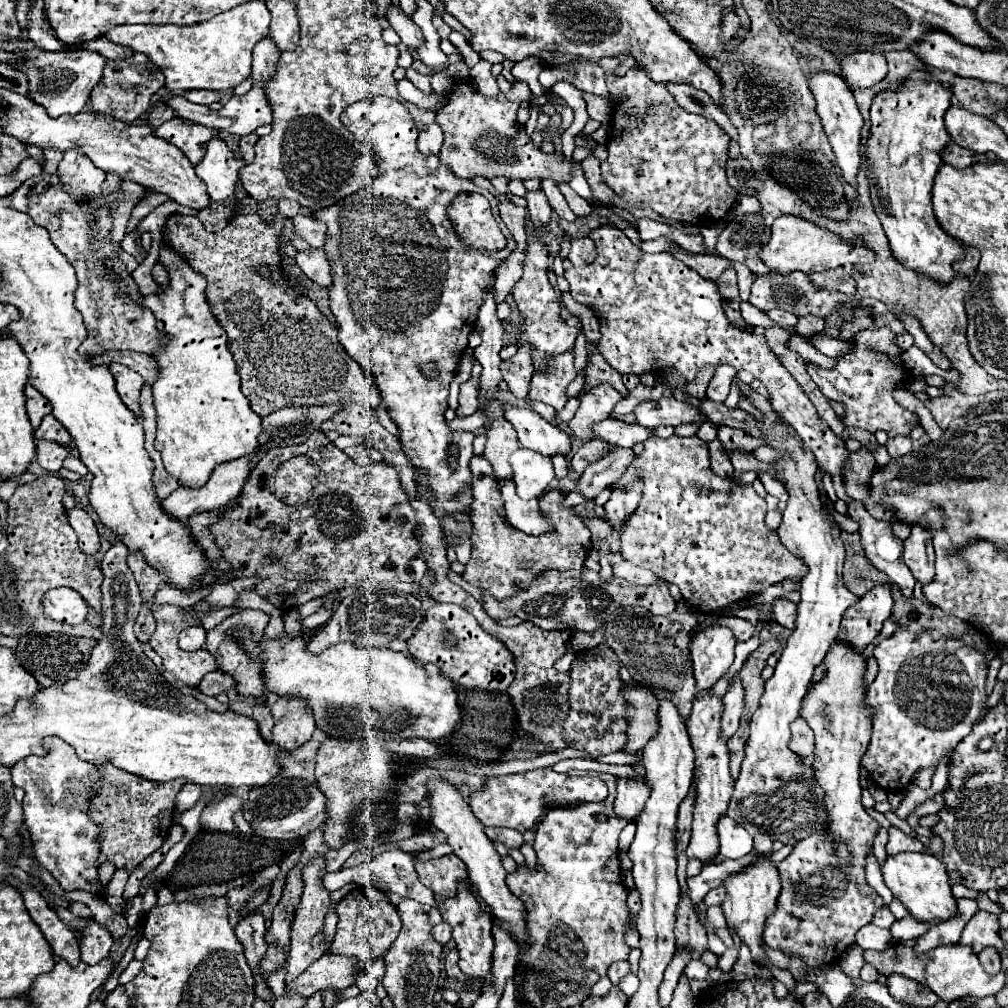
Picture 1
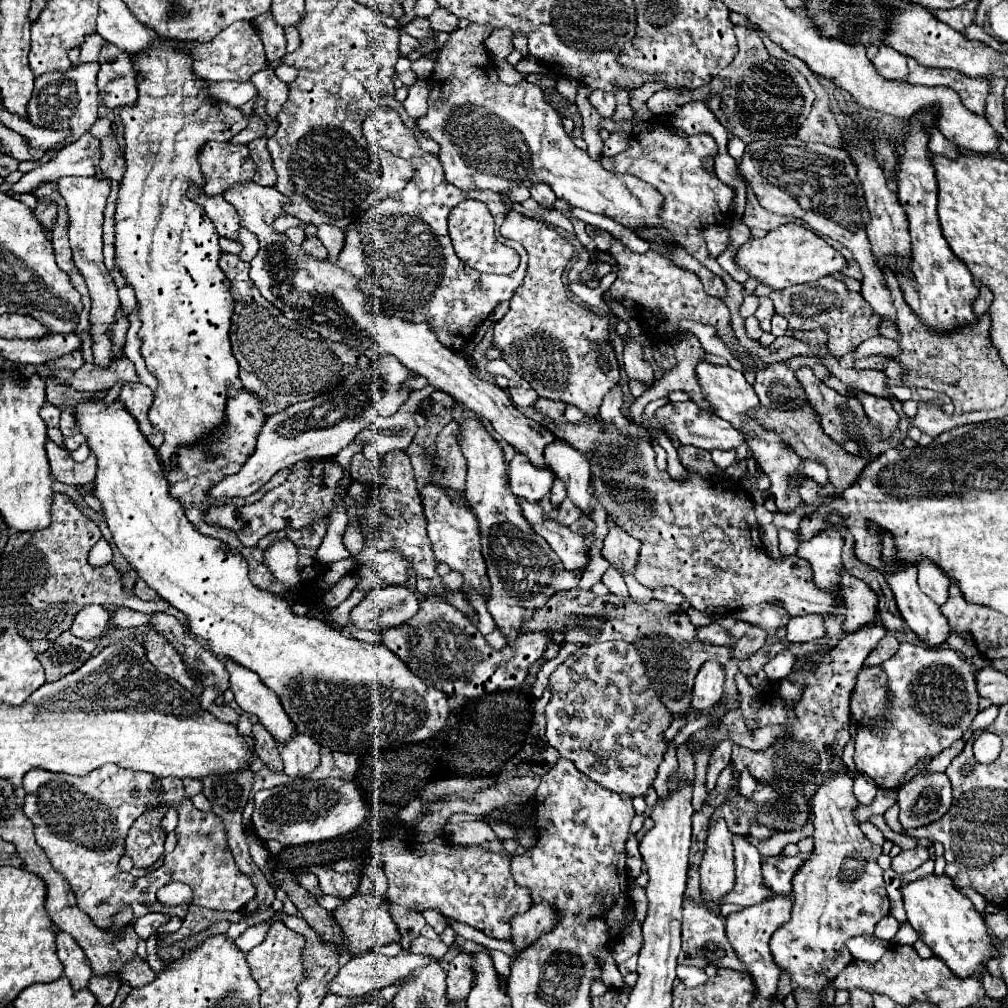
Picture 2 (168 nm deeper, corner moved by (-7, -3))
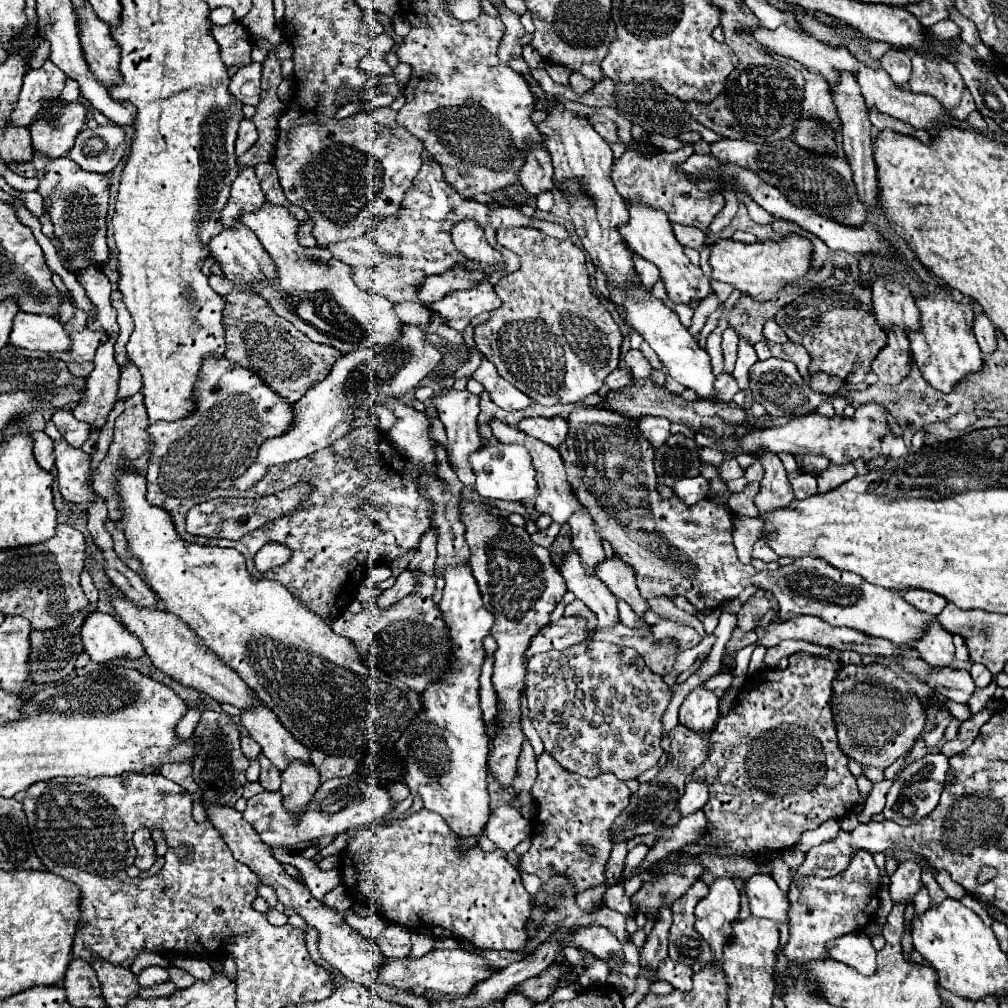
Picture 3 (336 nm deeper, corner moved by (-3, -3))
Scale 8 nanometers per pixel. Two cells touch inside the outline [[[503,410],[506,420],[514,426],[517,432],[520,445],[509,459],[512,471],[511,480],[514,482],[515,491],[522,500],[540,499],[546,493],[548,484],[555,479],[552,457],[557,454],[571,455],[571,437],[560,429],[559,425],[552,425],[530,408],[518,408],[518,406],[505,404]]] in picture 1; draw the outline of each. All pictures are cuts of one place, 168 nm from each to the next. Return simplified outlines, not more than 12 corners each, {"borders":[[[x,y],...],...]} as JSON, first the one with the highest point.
{"borders":[[[505,404],[521,447],[571,455],[571,437],[530,408]],[[519,447],[511,480],[522,500],[540,499],[555,479],[552,457]]]}

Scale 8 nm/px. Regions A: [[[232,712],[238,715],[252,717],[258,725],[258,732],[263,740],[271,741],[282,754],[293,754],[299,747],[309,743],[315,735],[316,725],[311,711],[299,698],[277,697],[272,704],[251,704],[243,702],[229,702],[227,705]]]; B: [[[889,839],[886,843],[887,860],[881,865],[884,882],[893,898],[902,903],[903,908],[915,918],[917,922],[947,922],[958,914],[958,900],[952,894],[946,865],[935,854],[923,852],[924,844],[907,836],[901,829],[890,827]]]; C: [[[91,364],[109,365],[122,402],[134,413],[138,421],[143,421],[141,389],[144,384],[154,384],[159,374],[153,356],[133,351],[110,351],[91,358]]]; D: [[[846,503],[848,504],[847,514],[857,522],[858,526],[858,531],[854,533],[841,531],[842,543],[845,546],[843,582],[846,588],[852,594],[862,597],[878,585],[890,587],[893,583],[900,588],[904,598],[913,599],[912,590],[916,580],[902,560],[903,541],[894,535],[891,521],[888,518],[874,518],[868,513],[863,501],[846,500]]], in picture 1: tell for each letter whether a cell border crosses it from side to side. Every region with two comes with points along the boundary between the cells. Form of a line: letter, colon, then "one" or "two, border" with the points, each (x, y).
A: two, border (270, 704), (272, 717), (271, 740)
B: two, border (922, 852), (904, 851), (887, 856)
C: two, border (109, 365), (112, 362), (117, 362), (130, 367), (143, 379), (144, 383)
D: two, border (857, 532), (865, 557), (891, 582)

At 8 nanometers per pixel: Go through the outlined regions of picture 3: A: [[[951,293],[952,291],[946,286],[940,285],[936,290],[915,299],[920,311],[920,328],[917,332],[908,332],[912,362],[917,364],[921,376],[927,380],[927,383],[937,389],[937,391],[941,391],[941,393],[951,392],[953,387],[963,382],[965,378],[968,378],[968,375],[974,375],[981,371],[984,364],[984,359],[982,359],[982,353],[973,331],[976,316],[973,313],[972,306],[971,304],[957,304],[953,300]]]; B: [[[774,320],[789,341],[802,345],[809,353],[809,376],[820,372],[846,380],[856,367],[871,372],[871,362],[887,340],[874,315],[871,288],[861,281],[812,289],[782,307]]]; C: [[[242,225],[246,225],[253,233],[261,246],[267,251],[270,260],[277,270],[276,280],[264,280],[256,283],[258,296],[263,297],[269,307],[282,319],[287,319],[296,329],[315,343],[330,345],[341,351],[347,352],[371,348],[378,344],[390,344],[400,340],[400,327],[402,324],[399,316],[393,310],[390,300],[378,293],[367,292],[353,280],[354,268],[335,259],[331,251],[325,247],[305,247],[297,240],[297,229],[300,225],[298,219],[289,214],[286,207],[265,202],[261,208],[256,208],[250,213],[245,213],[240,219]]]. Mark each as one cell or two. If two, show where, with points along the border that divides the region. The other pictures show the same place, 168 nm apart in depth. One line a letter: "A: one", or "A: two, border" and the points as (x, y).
A: one
B: one
C: one

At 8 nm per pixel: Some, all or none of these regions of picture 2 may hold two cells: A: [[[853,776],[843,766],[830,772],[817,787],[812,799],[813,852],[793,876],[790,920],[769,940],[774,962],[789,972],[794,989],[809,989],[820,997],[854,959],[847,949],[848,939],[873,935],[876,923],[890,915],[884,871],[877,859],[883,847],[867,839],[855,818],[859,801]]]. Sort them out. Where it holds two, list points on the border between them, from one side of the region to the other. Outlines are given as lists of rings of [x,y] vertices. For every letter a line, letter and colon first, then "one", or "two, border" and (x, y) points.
A: one

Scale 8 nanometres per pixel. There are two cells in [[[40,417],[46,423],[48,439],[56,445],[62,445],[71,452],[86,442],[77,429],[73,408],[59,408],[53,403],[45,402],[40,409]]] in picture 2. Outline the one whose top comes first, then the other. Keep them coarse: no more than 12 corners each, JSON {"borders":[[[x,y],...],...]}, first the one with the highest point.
{"borders":[[[45,402],[40,417],[48,439],[63,446],[60,431],[62,408]],[[71,407],[61,410],[60,431],[69,452],[85,438],[79,434]]]}

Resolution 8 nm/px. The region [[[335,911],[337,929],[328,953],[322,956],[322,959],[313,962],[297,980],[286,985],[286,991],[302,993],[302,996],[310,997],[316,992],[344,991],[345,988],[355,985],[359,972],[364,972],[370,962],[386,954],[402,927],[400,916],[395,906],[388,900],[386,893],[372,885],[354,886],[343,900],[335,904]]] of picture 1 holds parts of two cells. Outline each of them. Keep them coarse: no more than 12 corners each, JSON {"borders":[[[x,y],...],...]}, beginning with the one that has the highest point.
{"borders":[[[354,886],[335,904],[328,952],[362,972],[402,927],[386,893]],[[328,952],[285,990],[307,997],[355,985],[357,957]]]}

